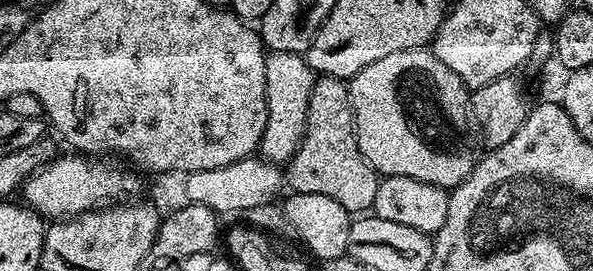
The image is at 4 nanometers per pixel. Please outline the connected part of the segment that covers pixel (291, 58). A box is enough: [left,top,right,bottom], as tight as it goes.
[260,51,316,164]

